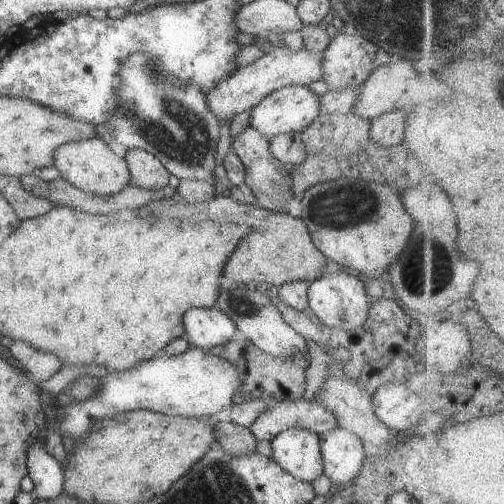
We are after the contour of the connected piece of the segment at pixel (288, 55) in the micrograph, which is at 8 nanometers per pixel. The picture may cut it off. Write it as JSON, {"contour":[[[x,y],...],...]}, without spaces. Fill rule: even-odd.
{"contour":[[[286,46],[271,47],[261,58],[236,69],[232,76],[220,81],[213,90],[205,94],[206,104],[211,108],[212,114],[217,116],[219,122],[230,121],[236,114],[256,106],[265,96],[279,88],[288,85],[307,86],[319,80],[322,71],[322,57],[306,48],[295,51]]]}

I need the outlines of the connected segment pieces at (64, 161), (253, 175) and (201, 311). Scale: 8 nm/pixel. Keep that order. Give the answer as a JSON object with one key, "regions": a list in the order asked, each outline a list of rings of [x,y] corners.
{"regions":[[[[100,137],[60,145],[55,150],[54,167],[72,186],[95,195],[113,195],[131,181],[126,159],[116,148],[110,148]]],[[[248,126],[231,144],[231,149],[234,150],[245,166],[244,187],[254,203],[260,208],[266,208],[266,211],[272,210],[272,208],[280,208],[287,200],[295,196],[291,189],[292,178],[289,178],[288,174],[290,167],[272,156],[269,141],[269,137],[263,135],[254,127]]],[[[194,307],[183,316],[185,336],[192,347],[206,350],[230,342],[237,328],[221,310]]]]}

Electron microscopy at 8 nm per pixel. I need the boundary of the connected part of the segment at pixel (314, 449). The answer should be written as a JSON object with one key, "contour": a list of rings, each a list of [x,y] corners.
{"contour":[[[283,430],[271,440],[273,459],[295,479],[311,483],[323,474],[320,441],[311,430]]]}

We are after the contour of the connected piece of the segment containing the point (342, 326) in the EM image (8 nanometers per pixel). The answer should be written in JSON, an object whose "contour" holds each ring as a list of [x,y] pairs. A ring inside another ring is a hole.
{"contour":[[[324,272],[308,287],[309,310],[316,314],[326,328],[349,331],[361,327],[367,319],[372,299],[366,295],[365,284],[359,277],[348,272]]]}

